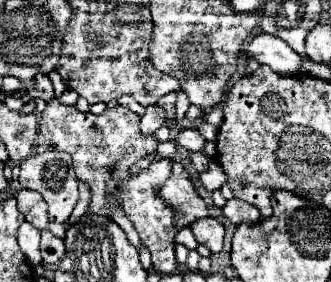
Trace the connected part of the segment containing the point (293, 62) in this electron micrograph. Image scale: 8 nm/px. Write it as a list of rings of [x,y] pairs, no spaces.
[[[258,34],[252,44],[244,48],[244,54],[256,58],[260,64],[268,64],[276,74],[300,74],[306,56],[296,54],[284,40],[270,34]]]

